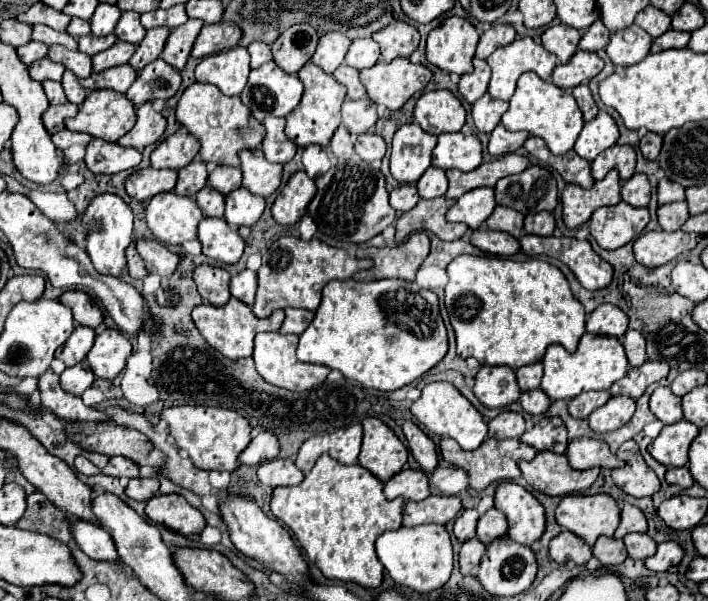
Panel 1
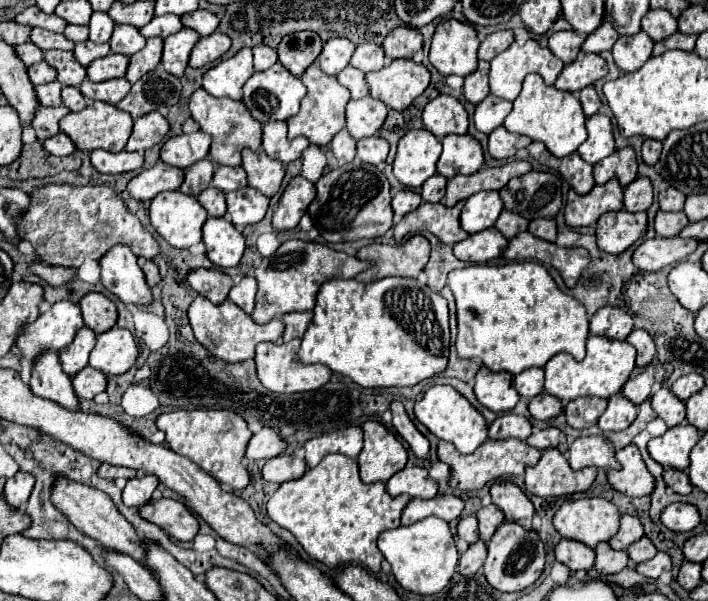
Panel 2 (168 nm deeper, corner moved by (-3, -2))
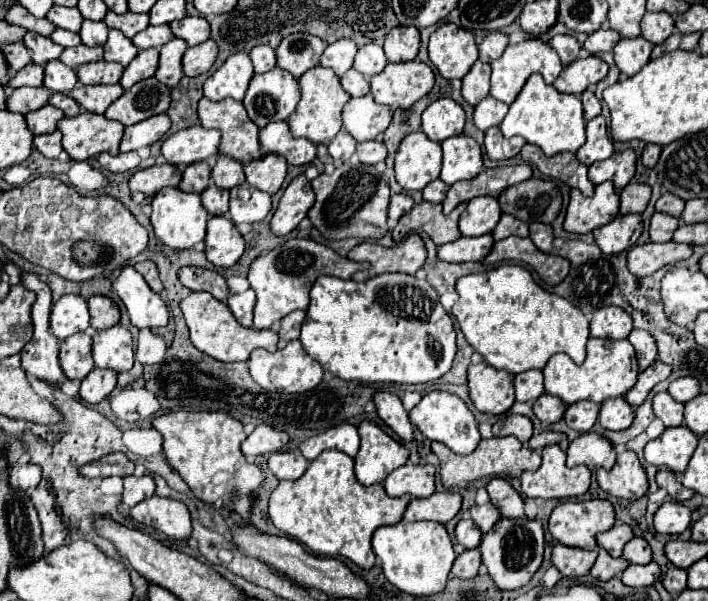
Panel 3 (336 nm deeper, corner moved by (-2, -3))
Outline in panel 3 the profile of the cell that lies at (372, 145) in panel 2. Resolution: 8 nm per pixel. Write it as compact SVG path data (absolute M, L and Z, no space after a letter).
M363 141L363 143L357 143L357 155L361 159L361 163L367 163L367 165L375 165L379 161L385 161L387 157L387 147L383 141Z

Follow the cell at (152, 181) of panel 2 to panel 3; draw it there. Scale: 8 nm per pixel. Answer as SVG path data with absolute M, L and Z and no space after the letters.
M157 163L149 169L135 171L129 179L131 191L141 191L147 199L153 197L163 187L177 187L181 181L181 171L175 165L169 163Z

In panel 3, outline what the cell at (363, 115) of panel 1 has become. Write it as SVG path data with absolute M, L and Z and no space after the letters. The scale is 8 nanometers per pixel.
M371 95L349 99L343 109L343 125L355 137L355 141L377 139L391 123L389 107L373 101Z

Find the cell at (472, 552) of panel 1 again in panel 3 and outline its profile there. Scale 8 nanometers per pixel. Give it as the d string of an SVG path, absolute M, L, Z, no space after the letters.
M469 549L469 551L461 553L461 555L455 559L451 573L453 573L455 577L471 579L471 577L477 575L479 567L481 567L481 553L479 553L479 549Z

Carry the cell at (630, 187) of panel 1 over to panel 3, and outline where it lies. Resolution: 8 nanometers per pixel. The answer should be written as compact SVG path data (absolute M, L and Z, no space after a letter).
M631 181L623 191L621 191L621 215L627 213L643 213L651 197L651 187L645 183Z

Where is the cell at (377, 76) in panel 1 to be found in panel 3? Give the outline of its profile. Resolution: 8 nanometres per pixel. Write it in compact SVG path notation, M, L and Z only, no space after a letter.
M417 61L389 63L381 73L371 77L371 95L381 105L409 109L415 101L419 101L423 95L427 95L431 91L433 83L435 83L435 75L433 75L431 67L425 63L417 63Z

